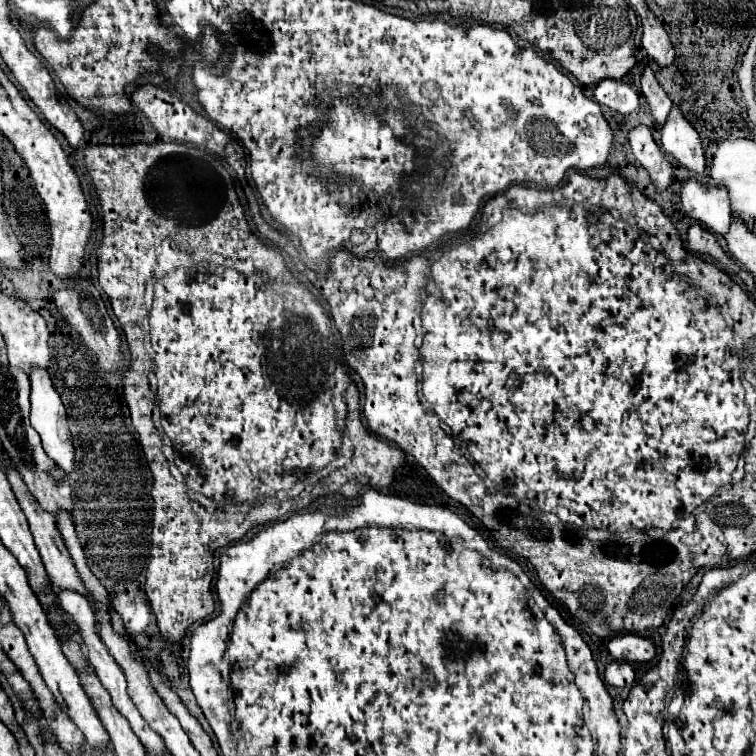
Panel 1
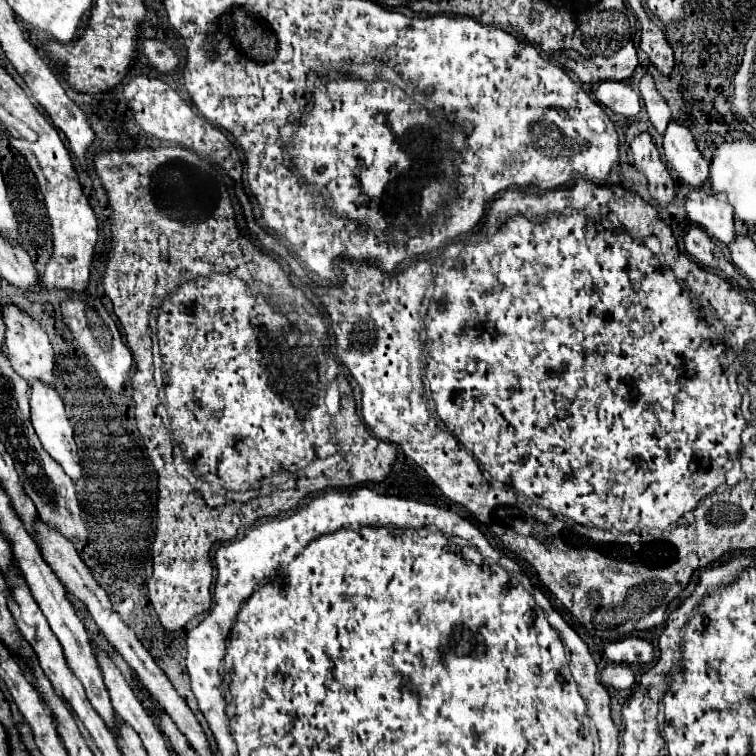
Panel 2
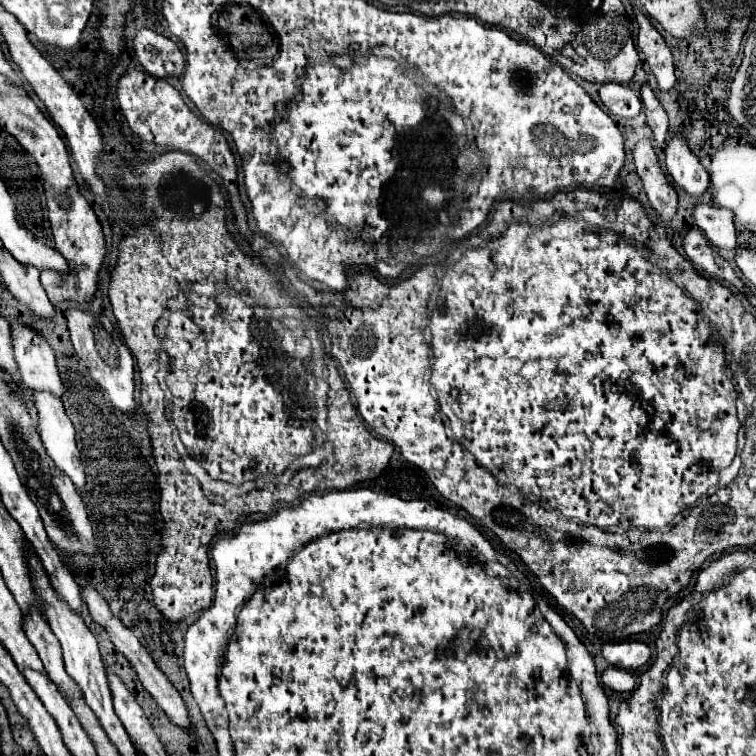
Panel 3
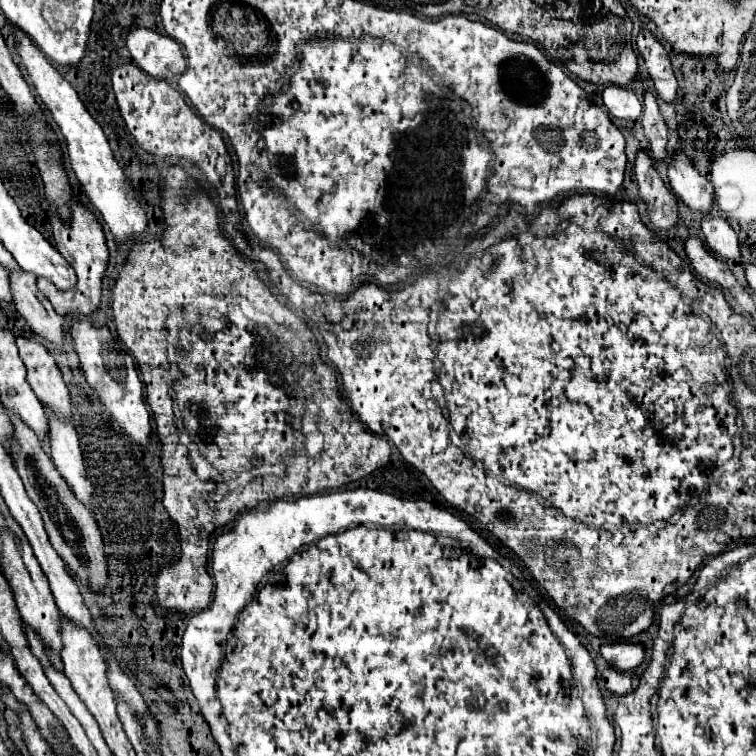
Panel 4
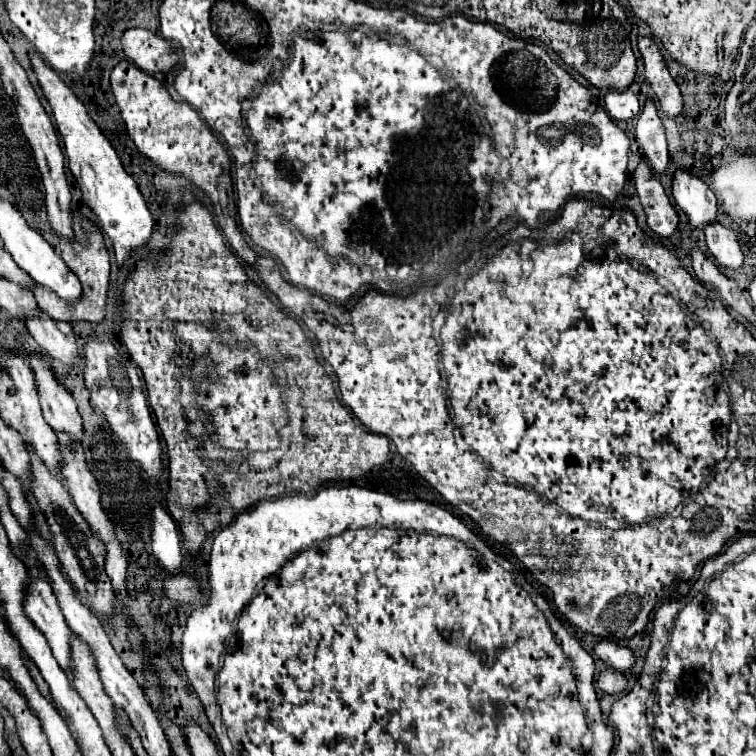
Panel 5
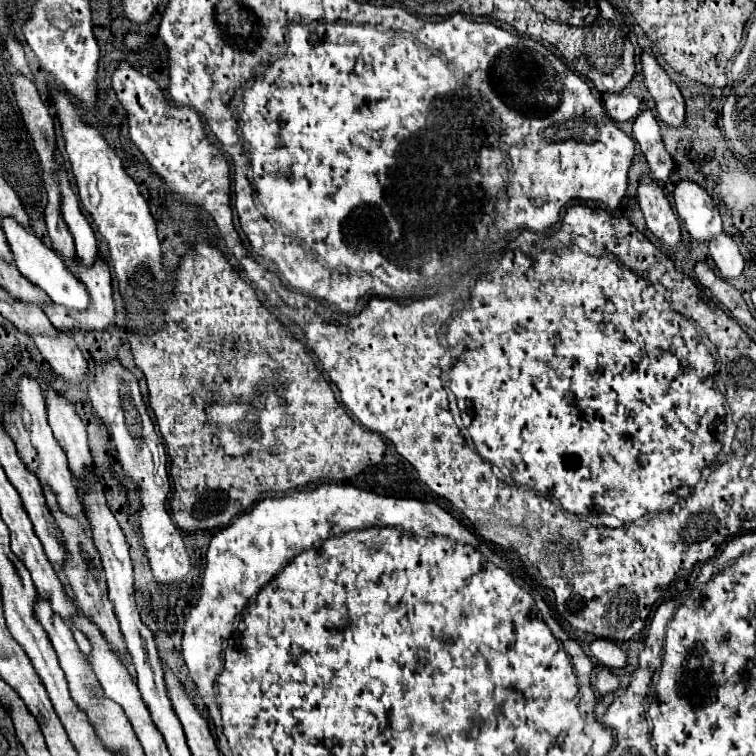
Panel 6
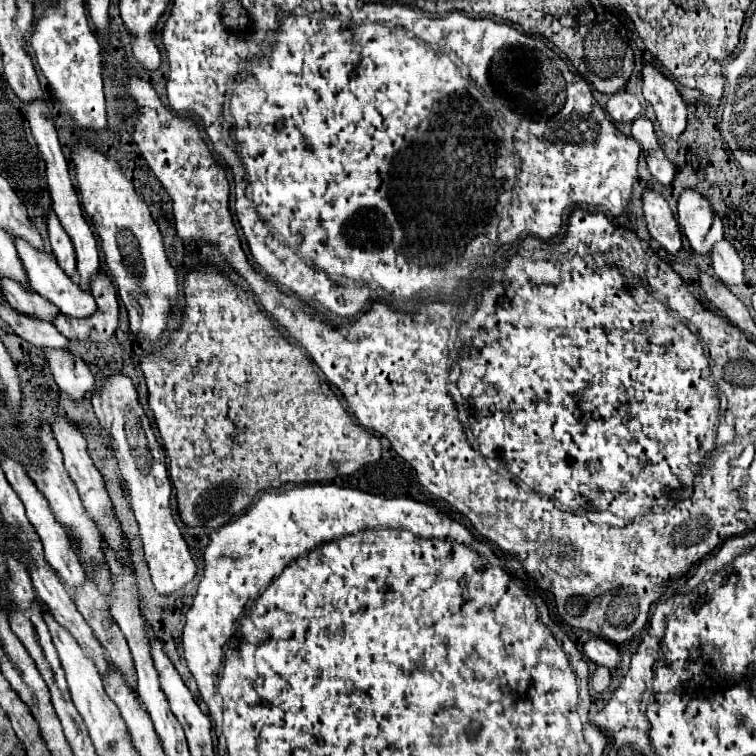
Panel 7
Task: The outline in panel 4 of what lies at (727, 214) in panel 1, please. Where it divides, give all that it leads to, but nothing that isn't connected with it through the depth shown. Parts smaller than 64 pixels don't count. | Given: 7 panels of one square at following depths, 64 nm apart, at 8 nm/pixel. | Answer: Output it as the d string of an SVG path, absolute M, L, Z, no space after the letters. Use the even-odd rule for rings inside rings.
M706 214L702 216L702 232L706 238L706 244L710 246L710 250L728 260L734 262L740 256L740 248L738 248L738 236L732 230L732 226L728 224L728 220L720 214Z

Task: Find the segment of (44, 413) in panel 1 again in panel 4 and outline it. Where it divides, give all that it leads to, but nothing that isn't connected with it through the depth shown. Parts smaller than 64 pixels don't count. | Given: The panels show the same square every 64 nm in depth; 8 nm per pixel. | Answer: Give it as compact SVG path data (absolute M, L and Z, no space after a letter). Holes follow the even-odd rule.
M44 408L48 418L48 448L50 456L56 464L56 470L68 480L72 486L76 498L90 506L92 502L92 482L86 476L86 466L82 458L82 450L78 444L78 434L72 424L64 422L60 416L56 416L52 410Z

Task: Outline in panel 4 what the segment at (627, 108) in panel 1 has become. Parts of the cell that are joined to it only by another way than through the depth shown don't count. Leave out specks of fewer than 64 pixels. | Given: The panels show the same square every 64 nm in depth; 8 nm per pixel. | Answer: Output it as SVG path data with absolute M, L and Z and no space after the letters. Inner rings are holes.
M606 86L602 92L602 104L612 118L636 120L642 114L642 102L630 88Z

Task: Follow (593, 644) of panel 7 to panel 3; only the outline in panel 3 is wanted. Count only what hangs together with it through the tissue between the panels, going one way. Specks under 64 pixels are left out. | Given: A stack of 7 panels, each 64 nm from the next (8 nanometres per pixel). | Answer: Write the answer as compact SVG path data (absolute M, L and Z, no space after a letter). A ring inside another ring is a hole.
M624 640L602 646L604 658L618 668L638 668L650 660L650 648L644 642Z

